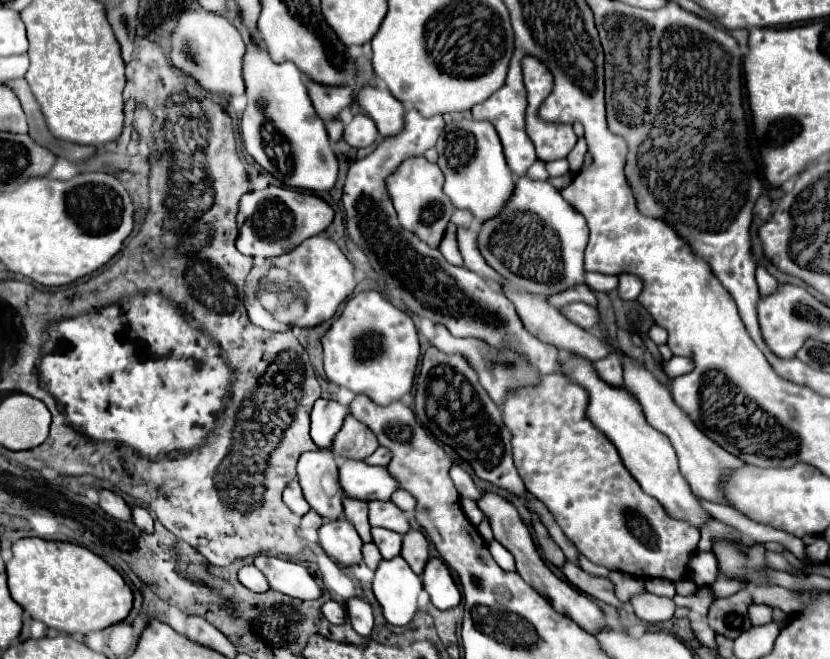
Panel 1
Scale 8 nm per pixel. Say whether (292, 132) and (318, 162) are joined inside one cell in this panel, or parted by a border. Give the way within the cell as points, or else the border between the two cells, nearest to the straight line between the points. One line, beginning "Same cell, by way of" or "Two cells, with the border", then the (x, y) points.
Same cell, by way of (308, 147)

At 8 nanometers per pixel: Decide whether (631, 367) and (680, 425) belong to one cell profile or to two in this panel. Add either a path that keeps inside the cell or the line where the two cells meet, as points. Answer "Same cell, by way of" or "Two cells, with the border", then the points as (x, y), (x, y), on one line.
Same cell, by way of (657, 392)

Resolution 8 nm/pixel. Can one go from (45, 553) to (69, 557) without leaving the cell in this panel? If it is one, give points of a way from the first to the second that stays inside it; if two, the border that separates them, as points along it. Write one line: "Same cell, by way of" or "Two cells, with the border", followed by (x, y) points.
Same cell, by way of (59, 570)

